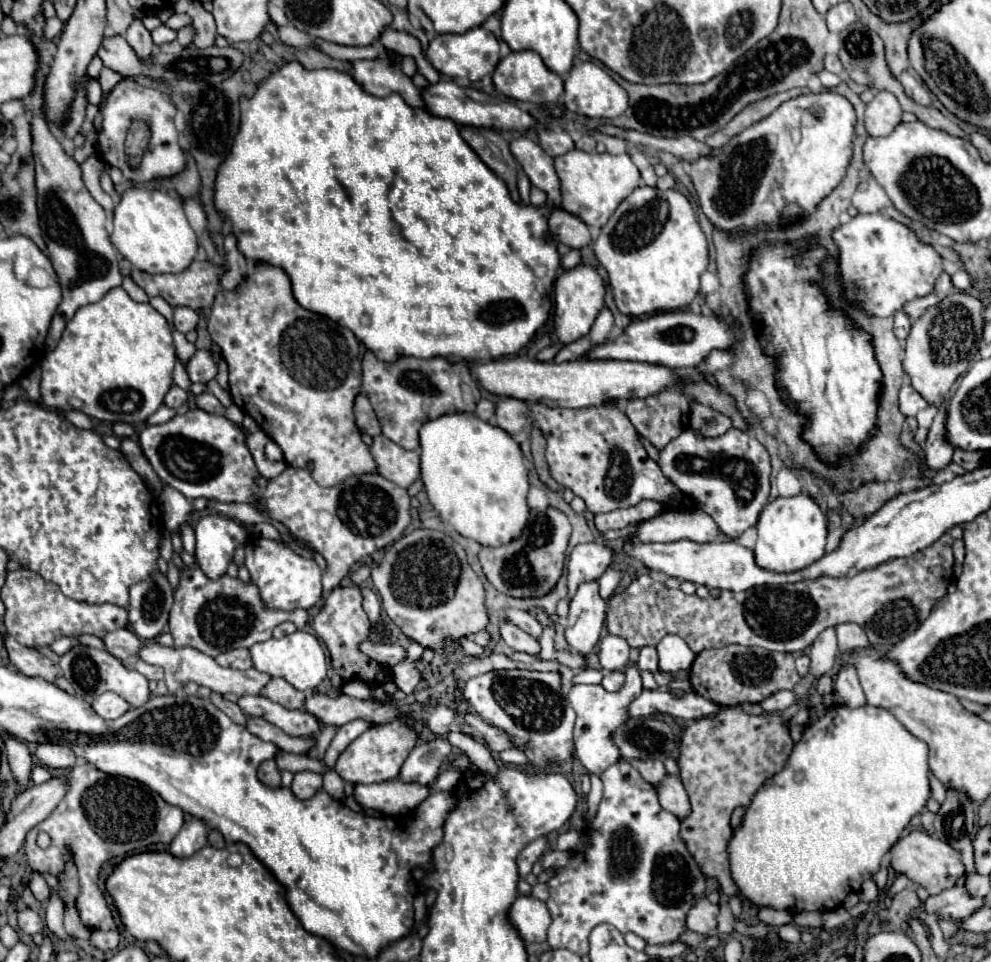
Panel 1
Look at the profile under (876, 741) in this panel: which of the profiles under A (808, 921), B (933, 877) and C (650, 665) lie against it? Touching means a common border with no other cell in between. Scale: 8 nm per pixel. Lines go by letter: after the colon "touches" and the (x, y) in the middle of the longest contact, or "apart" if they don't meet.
A: touches (808, 911)
B: touches (895, 842)
C: apart

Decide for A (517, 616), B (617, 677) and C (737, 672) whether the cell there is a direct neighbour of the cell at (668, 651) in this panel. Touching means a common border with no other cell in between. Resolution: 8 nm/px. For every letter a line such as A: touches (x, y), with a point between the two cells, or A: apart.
A: apart
B: apart
C: touches (692, 662)

